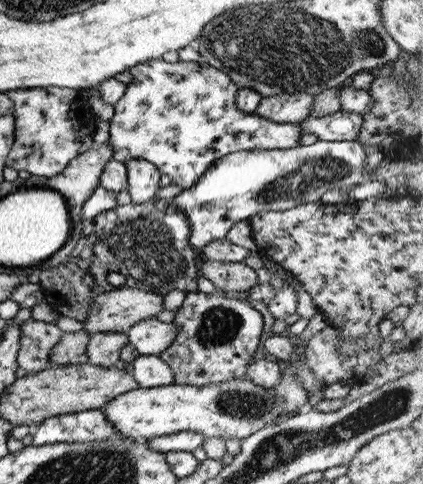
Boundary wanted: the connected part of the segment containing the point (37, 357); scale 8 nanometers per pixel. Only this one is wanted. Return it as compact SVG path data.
M29 318L21 323L18 329L20 335L17 367L22 368L27 374L52 367L49 352L63 333L55 325L55 321L41 322Z

